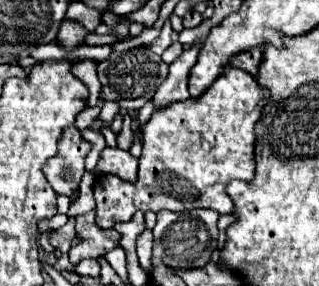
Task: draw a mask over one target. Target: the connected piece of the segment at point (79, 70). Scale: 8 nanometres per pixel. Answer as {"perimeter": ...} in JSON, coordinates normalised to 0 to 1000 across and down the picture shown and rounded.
{"perimeter":[[[292,210],[238,217],[226,234],[226,255],[276,304],[273,367],[282,374],[304,367],[320,304],[304,269],[301,234],[304,220]]]}

